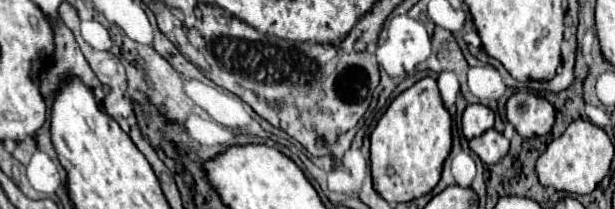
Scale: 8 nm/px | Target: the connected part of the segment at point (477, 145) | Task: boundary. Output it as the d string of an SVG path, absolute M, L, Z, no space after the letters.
M491 128L479 138L469 140L469 148L483 160L483 164L495 164L509 152L509 140L495 128Z

